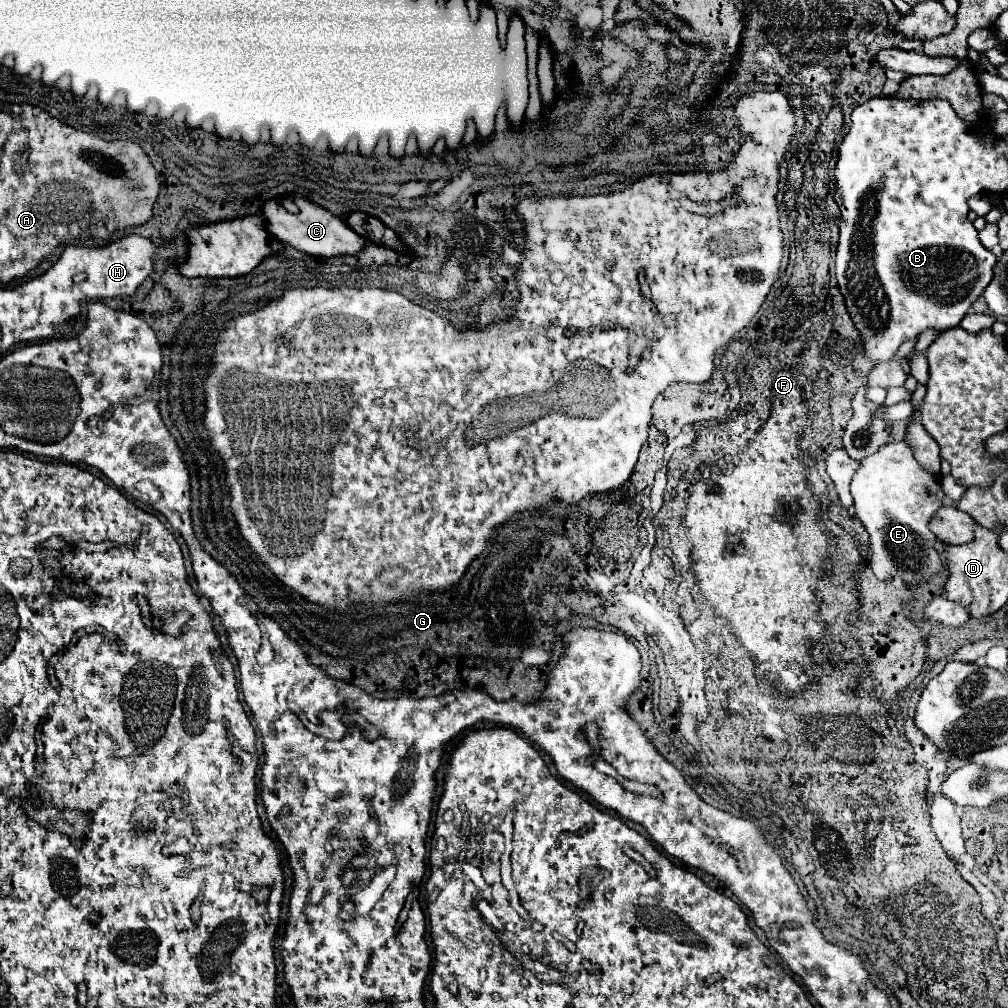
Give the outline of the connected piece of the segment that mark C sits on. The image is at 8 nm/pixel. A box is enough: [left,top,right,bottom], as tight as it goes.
[263,198,367,258]

